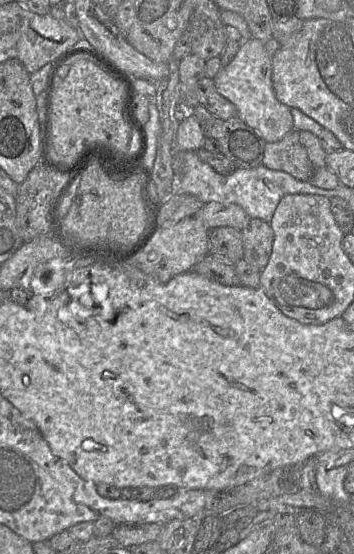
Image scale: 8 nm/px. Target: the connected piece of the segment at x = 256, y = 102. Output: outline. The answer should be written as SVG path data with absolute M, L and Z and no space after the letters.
M292 18L287 21L272 21L273 38L265 43L249 39L237 52L234 59L222 67L213 78L217 91L237 109L237 117L258 131L267 143L281 140L294 129L291 108L281 103L274 92L272 82L272 56L280 46L303 26L304 20Z

